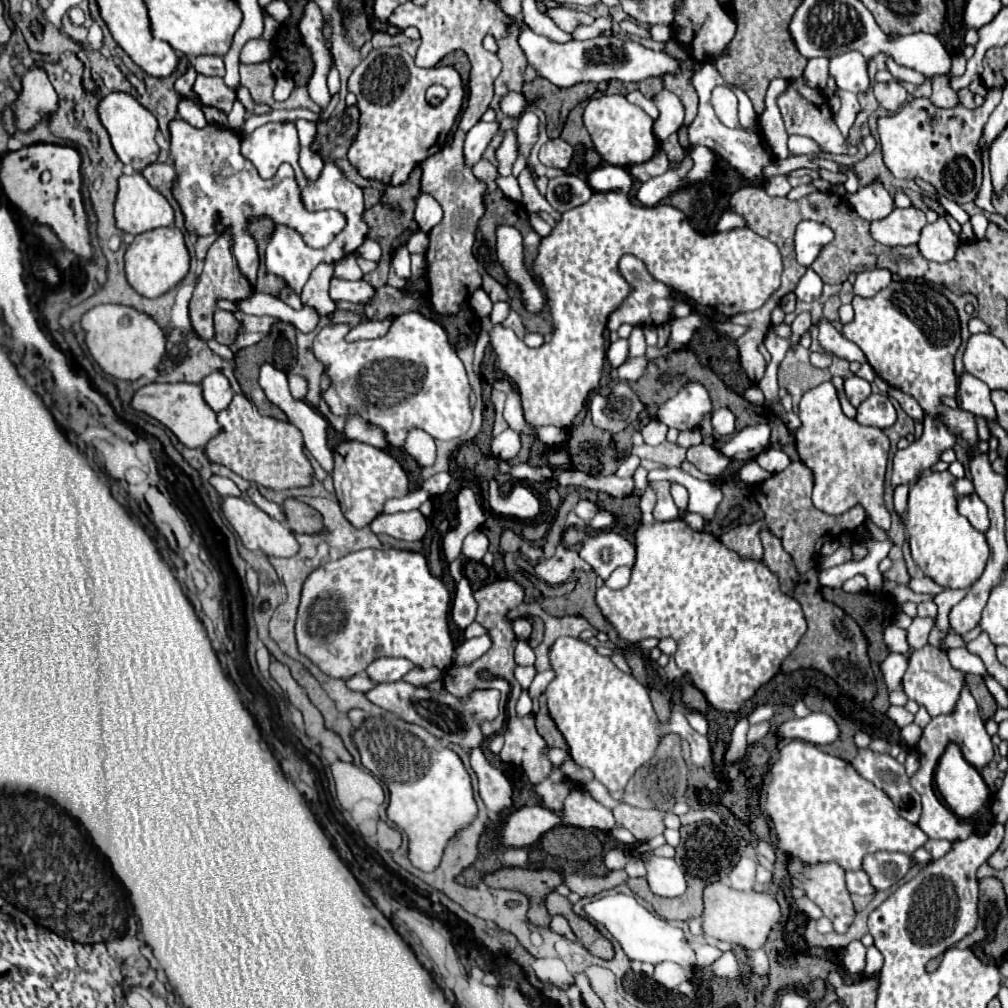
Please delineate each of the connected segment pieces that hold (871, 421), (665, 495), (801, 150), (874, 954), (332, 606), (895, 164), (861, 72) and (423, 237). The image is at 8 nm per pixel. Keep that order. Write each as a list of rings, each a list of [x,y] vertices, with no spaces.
[[[871,394],[857,408],[857,422],[863,426],[877,426],[881,430],[893,426],[897,420],[897,410],[891,400],[883,394]]]
[[[649,482],[649,488],[657,494],[657,504],[653,508],[653,516],[656,520],[669,522],[669,520],[677,520],[681,518],[679,508],[675,506],[671,492],[669,492],[669,482]]]
[[[789,136],[789,152],[791,154],[817,154],[819,146],[811,138]]]
[[[871,946],[871,948],[867,950],[867,966],[865,966],[865,976],[873,976],[873,974],[877,974],[881,966],[883,966],[883,954],[881,954],[875,946]]]
[[[359,550],[351,552],[331,564],[317,568],[303,584],[299,616],[295,624],[299,652],[311,658],[323,672],[333,678],[349,680],[363,672],[373,660],[381,656],[407,658],[421,668],[437,666],[447,670],[455,644],[449,636],[449,590],[429,572],[427,560],[419,552],[409,550]]]
[[[989,88],[985,102],[975,110],[967,110],[963,106],[955,106],[951,110],[941,110],[941,108],[935,108],[929,102],[929,98],[913,98],[899,112],[879,118],[879,142],[881,142],[881,150],[883,150],[883,160],[885,160],[887,168],[891,170],[891,174],[895,178],[907,178],[907,180],[919,176],[921,180],[933,184],[939,194],[943,194],[945,198],[949,198],[957,204],[973,202],[981,188],[979,138],[981,138],[981,132],[983,132],[983,126],[985,126],[989,114],[995,110],[995,106],[1001,100],[999,90],[1001,88]]]
[[[845,52],[831,58],[829,74],[835,78],[837,86],[853,94],[865,92],[869,88],[867,58],[861,52]]]
[[[419,230],[419,232],[415,232],[415,234],[409,238],[409,242],[407,242],[405,246],[407,246],[407,250],[409,250],[411,254],[425,254],[425,250],[427,250],[427,246],[429,246],[429,236]]]

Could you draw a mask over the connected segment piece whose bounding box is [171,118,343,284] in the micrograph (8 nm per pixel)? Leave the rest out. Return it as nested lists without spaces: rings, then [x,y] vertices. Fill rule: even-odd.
[[[185,120],[171,122],[171,154],[175,158],[177,180],[173,194],[181,204],[187,220],[187,230],[197,236],[213,234],[215,222],[221,220],[227,232],[235,236],[235,256],[241,272],[255,284],[259,268],[257,242],[247,226],[251,218],[269,218],[273,222],[295,229],[311,248],[325,248],[343,230],[343,216],[339,212],[309,212],[303,204],[295,172],[289,164],[281,164],[277,174],[269,180],[261,178],[255,166],[241,156],[239,136],[233,130],[219,132],[219,128],[193,128]]]

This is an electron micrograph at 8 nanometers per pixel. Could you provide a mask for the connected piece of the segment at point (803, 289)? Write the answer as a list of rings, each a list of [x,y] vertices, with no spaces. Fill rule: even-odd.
[[[809,268],[805,272],[805,276],[799,280],[797,288],[795,288],[795,294],[799,300],[803,302],[811,302],[811,300],[817,300],[821,296],[821,290],[823,290],[823,282],[821,278]]]

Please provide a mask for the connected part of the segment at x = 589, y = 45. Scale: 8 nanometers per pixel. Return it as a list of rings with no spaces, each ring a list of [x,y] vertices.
[[[521,24],[519,46],[525,52],[529,66],[533,66],[533,70],[539,76],[547,78],[551,84],[559,88],[569,88],[579,82],[609,82],[609,80],[641,82],[649,76],[663,76],[679,70],[679,60],[673,60],[669,54],[655,52],[651,48],[645,48],[639,42],[621,40],[617,36],[611,36],[611,38],[597,36],[583,42],[571,40],[567,44],[555,44],[545,36],[537,36],[531,28]]]

